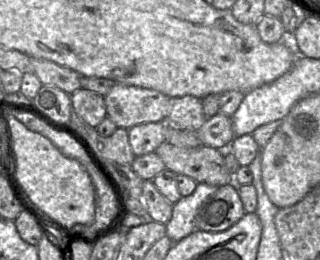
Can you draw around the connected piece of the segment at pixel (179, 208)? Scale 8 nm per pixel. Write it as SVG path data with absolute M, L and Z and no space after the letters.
M197 183L192 194L182 196L173 204L172 216L165 224L166 235L172 242L178 242L196 229L195 217L199 208L218 188L205 183Z

